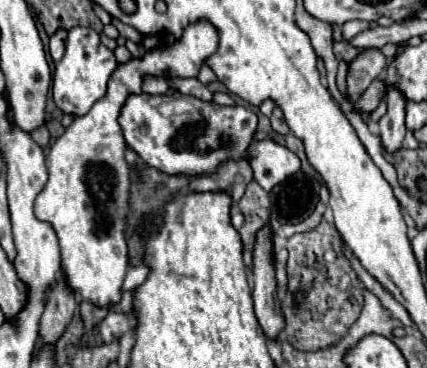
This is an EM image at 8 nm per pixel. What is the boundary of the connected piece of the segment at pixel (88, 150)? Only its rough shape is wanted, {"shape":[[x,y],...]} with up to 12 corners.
{"shape":[[209,21],[117,63],[47,157],[35,215],[79,301],[113,307],[127,273],[119,113],[147,75],[197,77]]}

